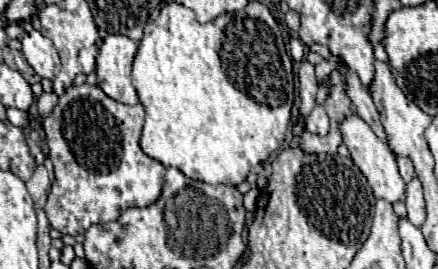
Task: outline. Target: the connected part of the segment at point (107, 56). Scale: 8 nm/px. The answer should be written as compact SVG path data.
M107 35L97 55L99 87L115 101L137 105L139 97L131 85L131 63L137 53L137 43L123 35Z

